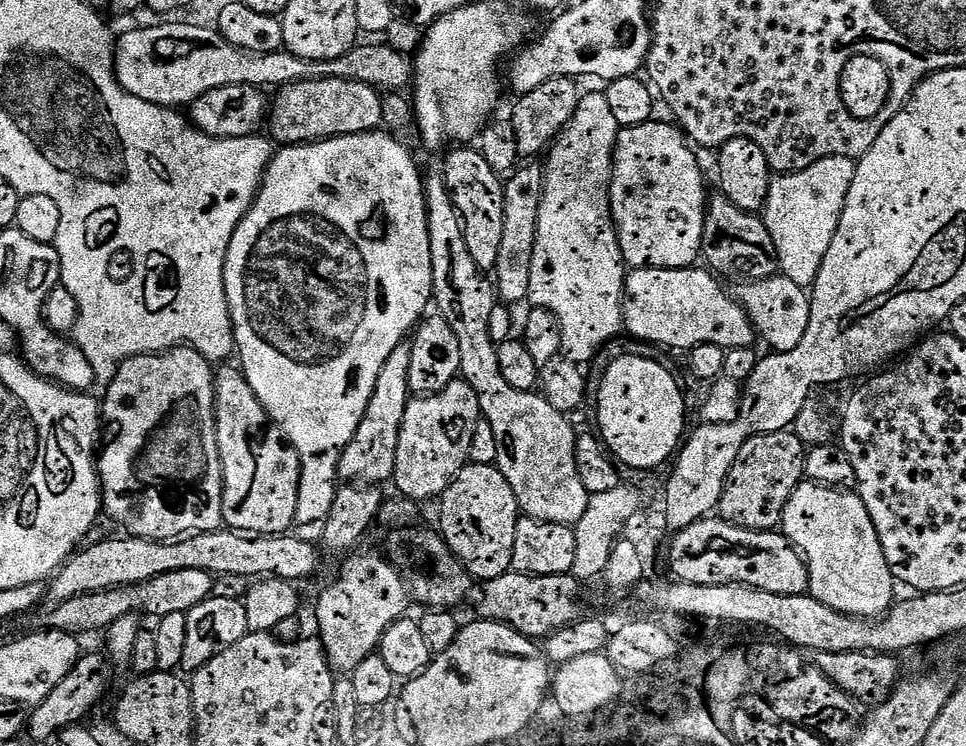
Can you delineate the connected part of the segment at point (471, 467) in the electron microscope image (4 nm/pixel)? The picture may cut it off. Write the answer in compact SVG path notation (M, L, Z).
M495 463L465 464L439 497L439 504L438 531L477 581L493 580L513 571L516 524L522 519L522 513L514 498L514 490L510 490L510 482L506 482Z

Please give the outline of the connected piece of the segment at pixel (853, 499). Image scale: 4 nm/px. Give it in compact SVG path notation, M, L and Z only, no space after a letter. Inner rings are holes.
M805 479L786 502L782 531L804 557L804 563L808 565L808 592L818 598L818 602L847 616L875 618L884 615L897 599L898 581L892 575L891 566L886 562L880 535L870 518L866 502L855 491L847 492L845 488Z

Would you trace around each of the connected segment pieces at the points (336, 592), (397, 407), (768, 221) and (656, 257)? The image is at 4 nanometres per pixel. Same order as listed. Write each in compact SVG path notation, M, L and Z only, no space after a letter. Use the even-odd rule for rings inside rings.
M364 552L346 561L340 577L321 594L316 604L316 620L320 623L318 639L337 673L350 674L366 657L373 655L392 624L409 611L410 589L405 577L391 559L381 556Z
M405 342L395 348L390 358L386 358L382 366L382 374L378 374L378 382L374 386L370 406L366 406L366 414L358 430L354 430L354 438L350 438L344 453L340 455L338 476L341 481L380 486L383 485L383 480L391 481L395 477L398 438L402 430L402 418L406 414L406 406L410 399L408 375L411 353L412 344Z
M844 156L822 158L806 169L777 175L762 209L762 219L778 250L780 272L805 289L818 278L822 258L826 258L826 250L830 250L830 242L834 242L834 230L838 230L836 166L838 178L854 178L856 160Z
M649 122L621 128L612 154L612 220L620 239L624 260L632 268L690 268L704 251L704 219L710 192L704 189L704 172L692 153L693 145L675 123Z

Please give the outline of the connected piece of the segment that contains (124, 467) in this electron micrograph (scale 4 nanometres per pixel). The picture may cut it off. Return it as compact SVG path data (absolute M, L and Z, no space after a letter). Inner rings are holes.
M177 346L151 356L135 356L116 371L105 392L108 393L102 396L103 444L98 456L103 511L124 524L125 533L141 536L144 540L175 540L198 532L217 531L224 524L224 466L220 461L220 446L216 437L216 378L210 361L191 346ZM136 496L140 496L140 512L136 512Z

